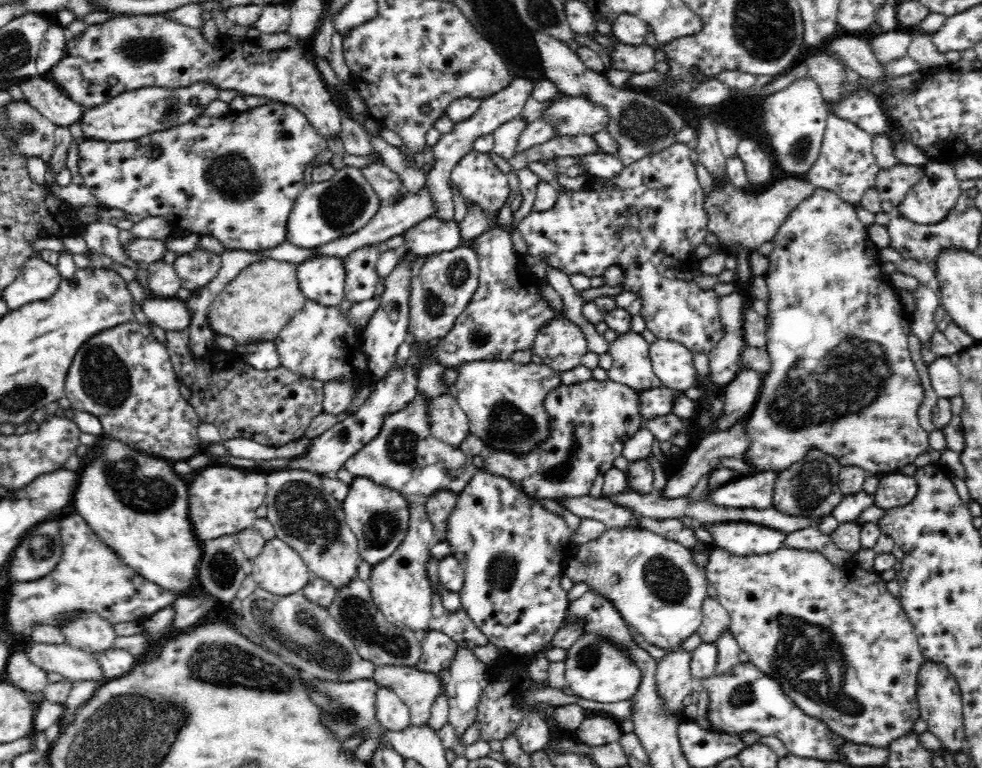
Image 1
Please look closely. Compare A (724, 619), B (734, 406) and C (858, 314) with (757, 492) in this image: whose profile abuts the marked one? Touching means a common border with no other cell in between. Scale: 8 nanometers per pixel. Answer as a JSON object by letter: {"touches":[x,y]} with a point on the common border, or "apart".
{"A":"apart","B":"apart","C":{"touches":[769,470]}}

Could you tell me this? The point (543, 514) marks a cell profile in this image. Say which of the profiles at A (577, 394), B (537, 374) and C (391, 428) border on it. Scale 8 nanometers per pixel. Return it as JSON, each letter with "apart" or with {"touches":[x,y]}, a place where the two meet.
{"A":{"touches":[510,483]},"B":"apart","C":{"touches":[469,481]}}

